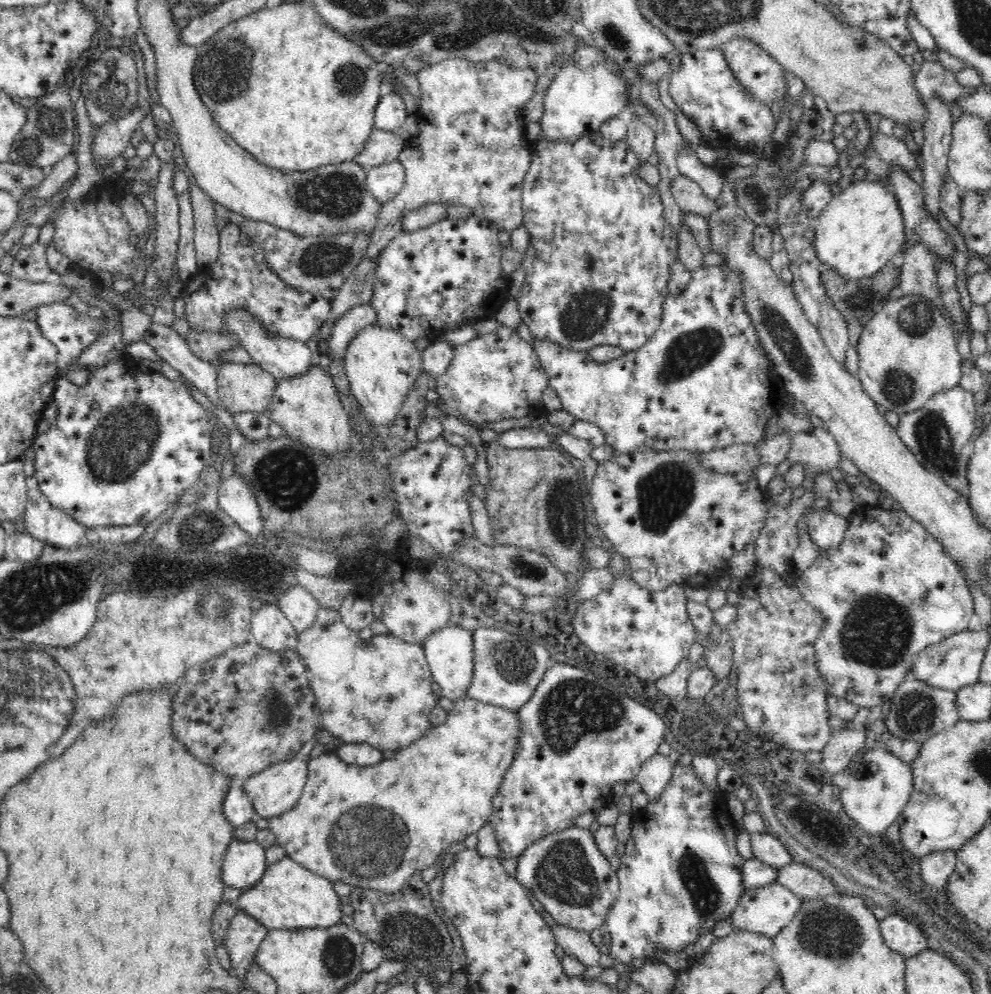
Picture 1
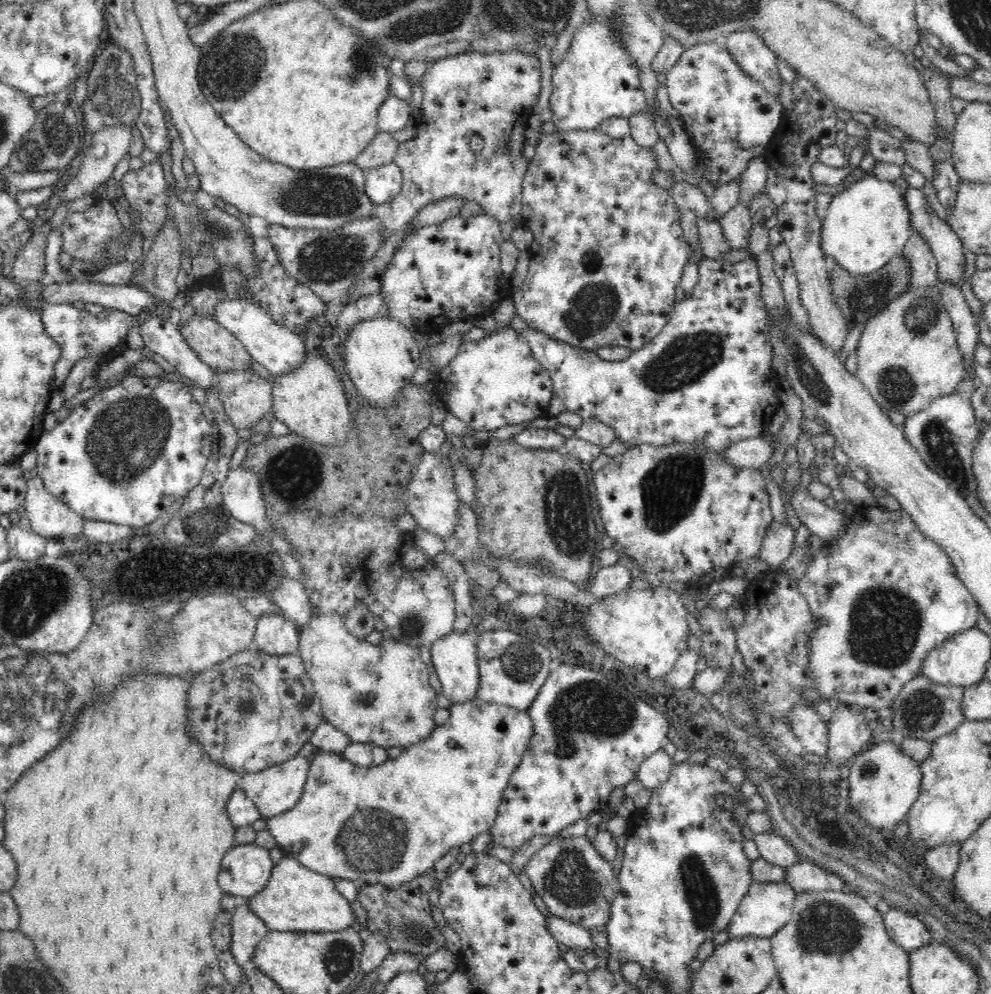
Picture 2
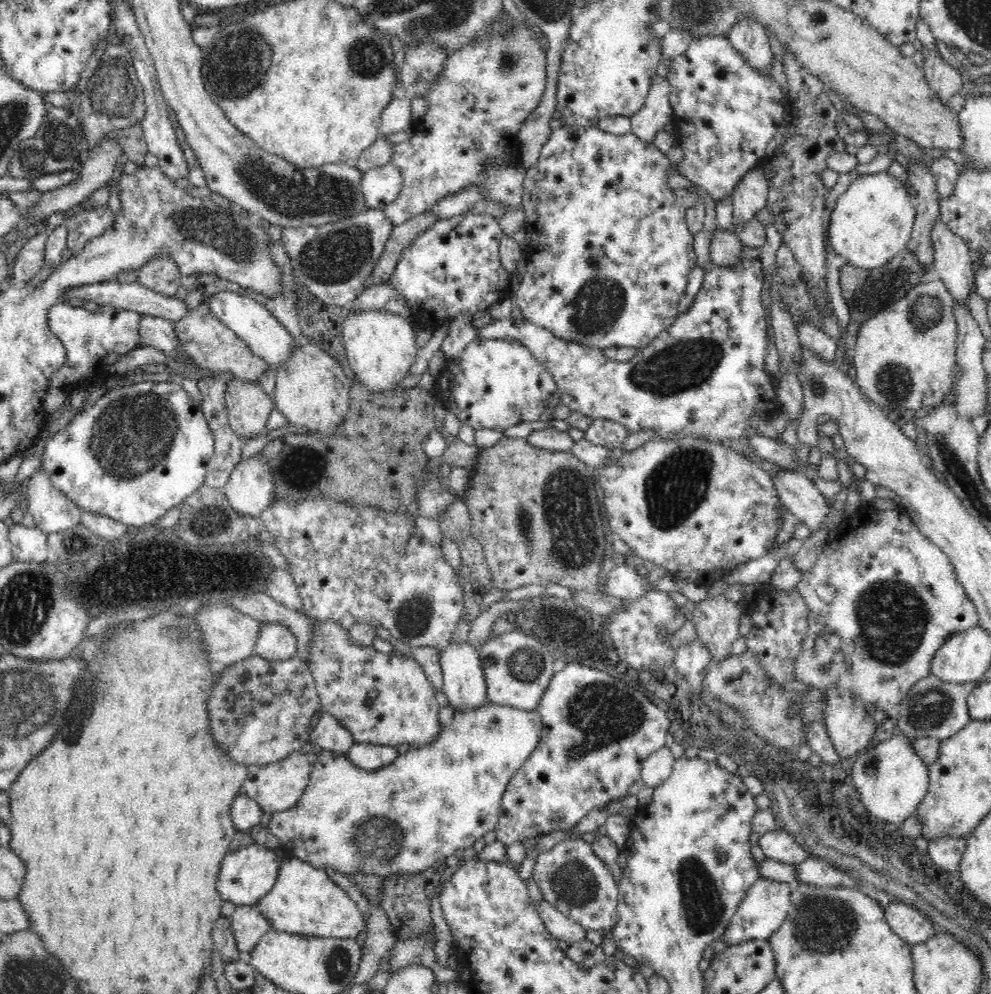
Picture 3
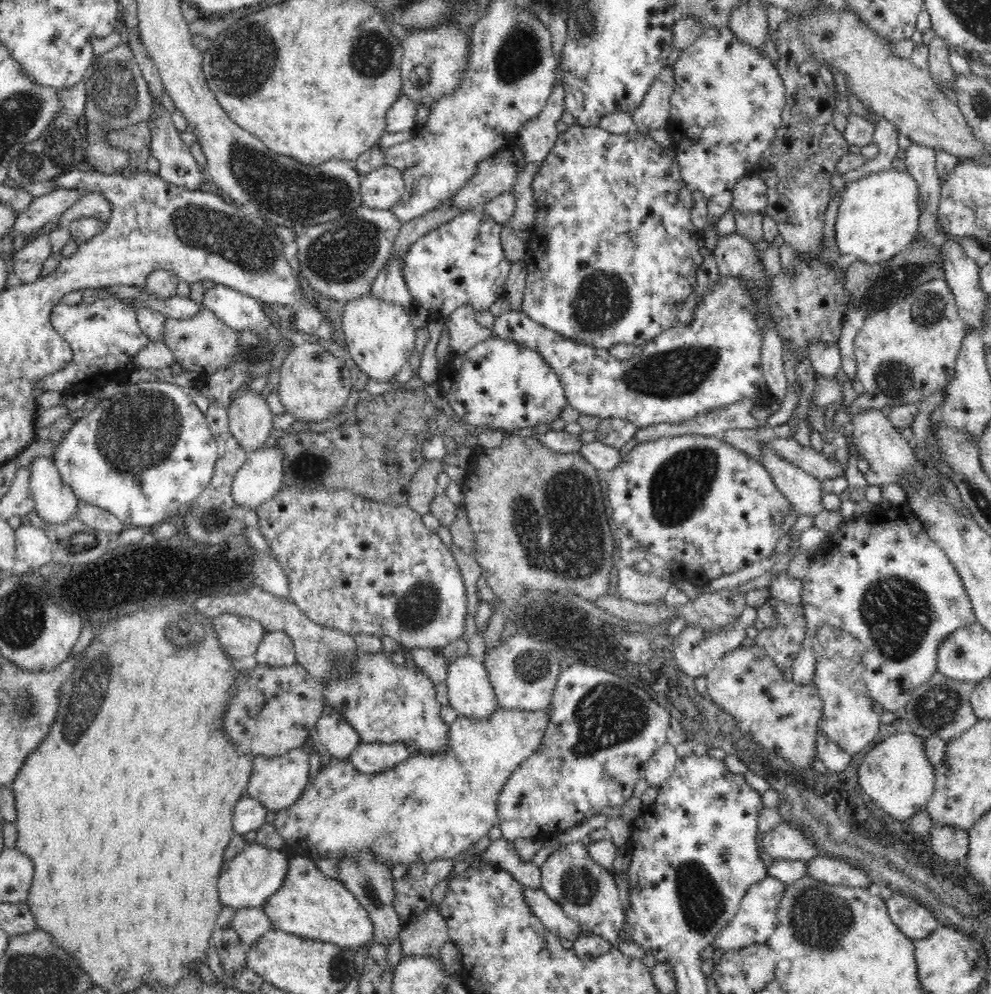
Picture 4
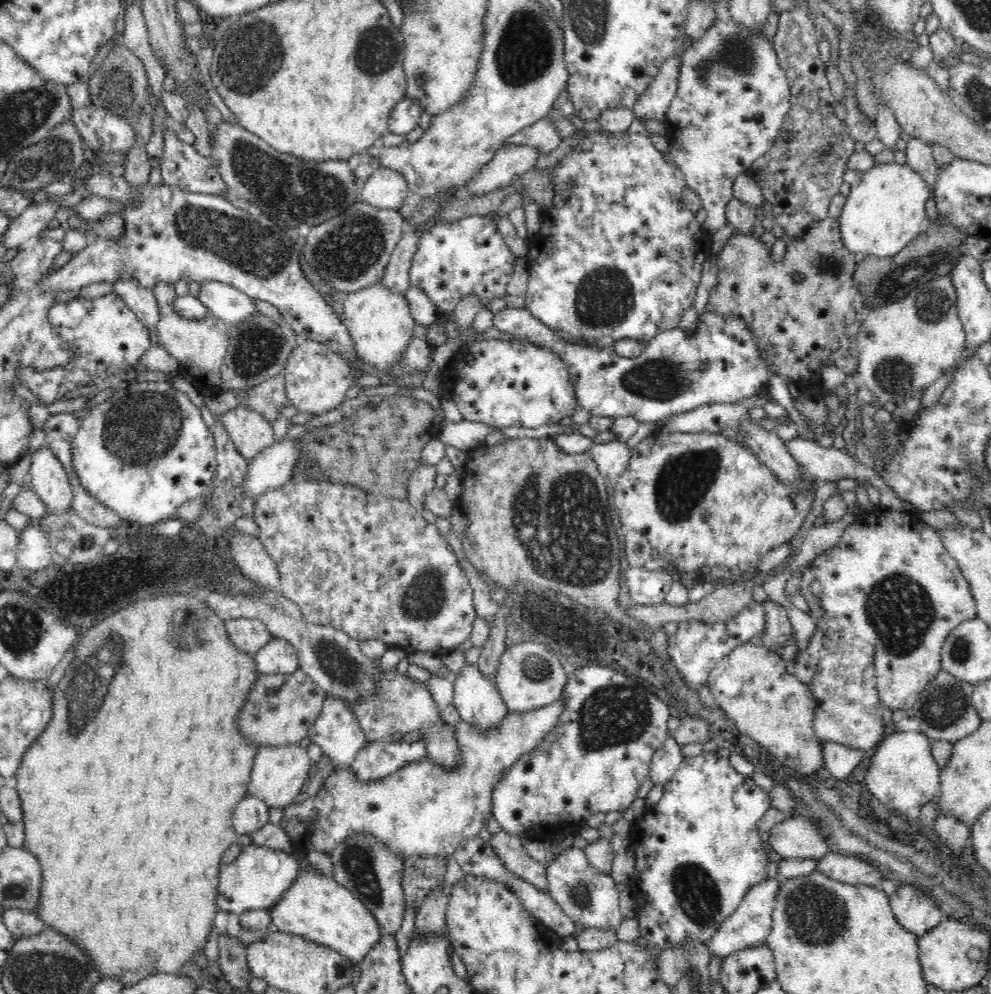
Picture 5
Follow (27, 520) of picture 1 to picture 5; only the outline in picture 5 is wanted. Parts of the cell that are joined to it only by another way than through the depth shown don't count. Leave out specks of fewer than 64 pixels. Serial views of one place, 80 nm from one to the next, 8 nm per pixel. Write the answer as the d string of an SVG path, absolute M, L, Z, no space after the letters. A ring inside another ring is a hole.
M46 446L33 454L27 479L31 480L33 491L46 505L48 515L72 510L73 491L69 476L56 455Z

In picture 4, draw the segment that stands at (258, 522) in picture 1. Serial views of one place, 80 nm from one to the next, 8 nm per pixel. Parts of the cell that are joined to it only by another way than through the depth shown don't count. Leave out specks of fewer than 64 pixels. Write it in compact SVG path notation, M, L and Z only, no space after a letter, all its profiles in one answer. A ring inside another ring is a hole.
M275 446L249 453L232 481L236 504L256 510L279 494L284 488L282 461L283 452Z

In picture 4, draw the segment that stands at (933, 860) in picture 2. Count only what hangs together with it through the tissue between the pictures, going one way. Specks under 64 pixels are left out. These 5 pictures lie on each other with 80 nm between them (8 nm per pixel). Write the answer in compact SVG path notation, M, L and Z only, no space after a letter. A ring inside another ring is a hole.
M934 827L930 831L931 847L938 858L953 866L966 863L969 851L969 832L954 827Z

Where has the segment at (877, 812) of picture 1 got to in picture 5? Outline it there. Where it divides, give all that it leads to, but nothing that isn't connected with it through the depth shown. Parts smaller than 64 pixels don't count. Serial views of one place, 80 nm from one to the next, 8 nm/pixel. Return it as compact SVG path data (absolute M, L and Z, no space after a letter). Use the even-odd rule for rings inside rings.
M920 732L891 733L878 744L865 772L868 792L886 807L902 813L915 814L936 798L940 786L940 766L934 761L931 741Z

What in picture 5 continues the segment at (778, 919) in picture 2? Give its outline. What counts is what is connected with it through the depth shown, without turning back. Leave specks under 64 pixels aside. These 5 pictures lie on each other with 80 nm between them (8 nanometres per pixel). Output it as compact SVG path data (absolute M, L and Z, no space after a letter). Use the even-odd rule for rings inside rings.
M767 878L755 884L745 895L732 916L728 917L722 926L712 934L712 938L706 942L712 958L717 957L721 960L729 957L740 950L766 944L772 928L772 914L776 894L778 894L780 882L776 878Z

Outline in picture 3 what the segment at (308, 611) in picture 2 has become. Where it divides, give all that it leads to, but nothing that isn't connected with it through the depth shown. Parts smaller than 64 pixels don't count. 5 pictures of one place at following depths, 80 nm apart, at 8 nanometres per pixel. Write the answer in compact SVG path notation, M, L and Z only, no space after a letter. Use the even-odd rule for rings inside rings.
M275 567L274 571L268 576L266 593L268 593L276 602L282 603L286 608L295 610L300 614L305 614L302 609L302 601L298 587L290 572Z

